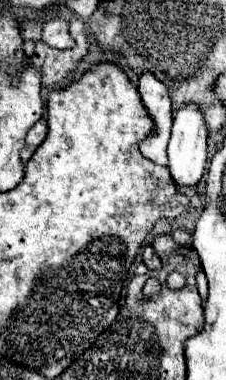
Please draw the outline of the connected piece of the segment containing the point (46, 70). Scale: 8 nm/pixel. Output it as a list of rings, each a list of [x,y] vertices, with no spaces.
[[[79,19],[71,21],[69,31],[71,37],[75,39],[75,45],[71,49],[53,49],[47,47],[47,43],[37,41],[35,55],[31,57],[31,61],[43,69],[43,87],[51,87],[59,83],[69,71],[77,67],[77,63],[85,57],[89,49],[89,33],[83,21]]]

